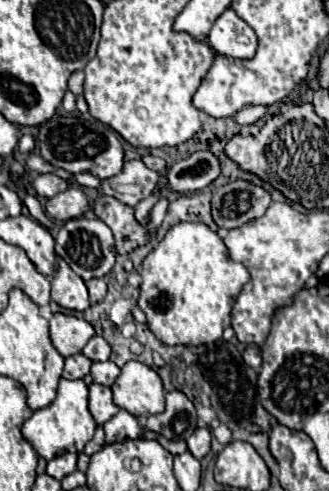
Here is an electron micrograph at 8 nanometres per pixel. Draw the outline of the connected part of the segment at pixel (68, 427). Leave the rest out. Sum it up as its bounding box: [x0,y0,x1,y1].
[22,378,96,460]

